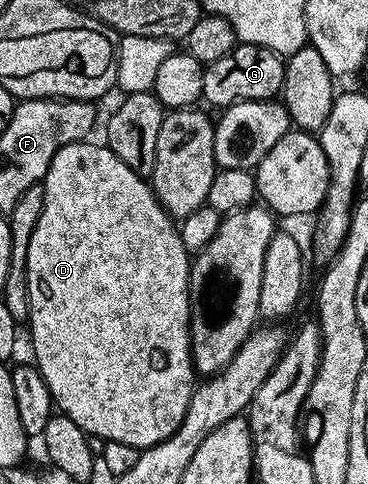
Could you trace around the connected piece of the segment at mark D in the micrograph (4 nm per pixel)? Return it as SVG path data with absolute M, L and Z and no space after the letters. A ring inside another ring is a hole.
M90 140L74 141L57 151L49 163L49 171L41 182L45 191L45 207L41 211L41 219L37 219L37 227L33 227L33 235L29 239L27 252L27 286L29 287L29 326L31 325L31 349L35 352L33 364L51 392L51 400L58 412L67 420L77 423L84 434L102 437L104 441L129 443L129 447L137 450L148 449L173 435L177 427L185 419L185 411L189 407L191 391L197 384L195 364L191 362L191 304L189 303L189 283L191 282L191 261L189 250L183 245L179 234L179 225L163 210L163 204L155 198L151 190L150 180L131 167L121 163L117 155L107 148L106 144L90 145ZM35 273L39 273L39 309L35 309ZM87 281L95 281L95 285L107 285L107 293L99 293L99 297L107 297L107 309L79 309L79 297L87 301L87 293L79 293L79 285L87 285ZM163 281L163 289L167 289L167 309L111 309L111 301L119 305L119 301L127 301L127 297L135 297L135 289L139 293L147 293L147 285L155 289Z

